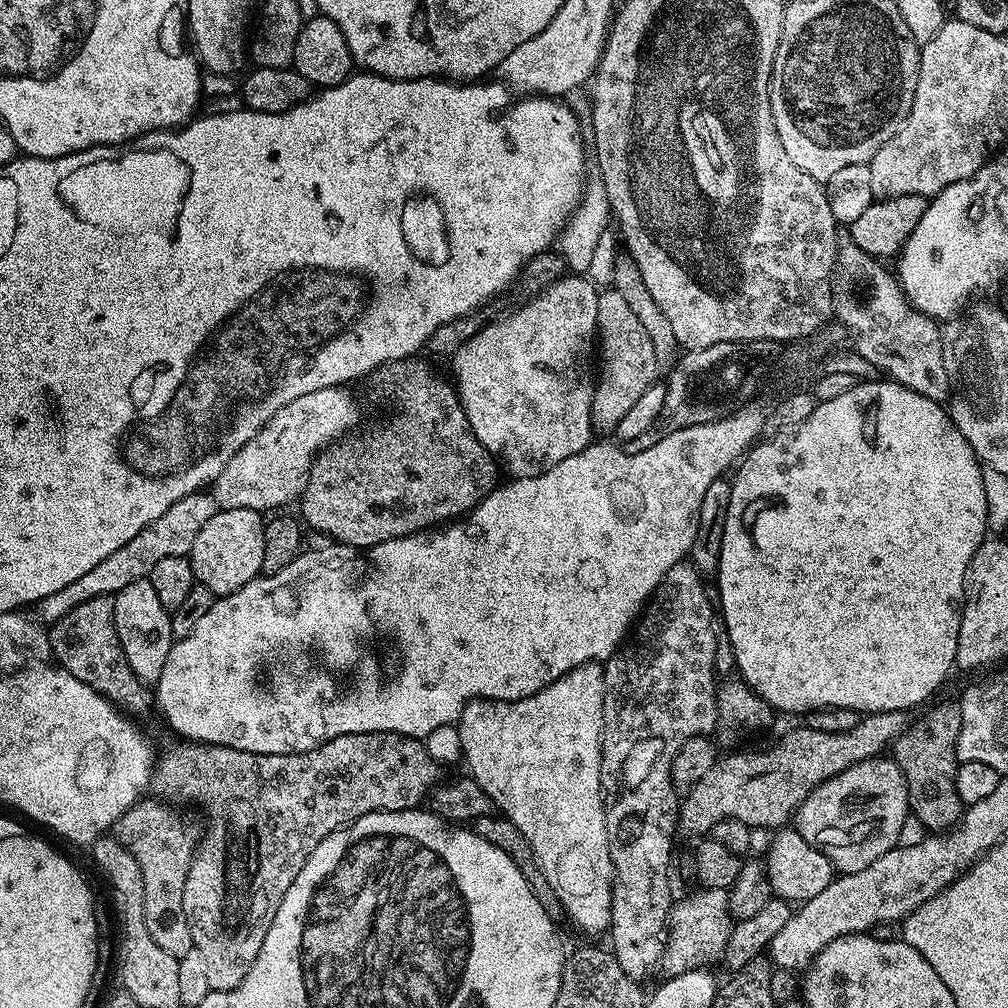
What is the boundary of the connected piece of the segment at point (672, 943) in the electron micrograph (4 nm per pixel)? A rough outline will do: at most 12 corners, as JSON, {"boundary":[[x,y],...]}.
{"boundary":[[728,889],[677,899],[665,977],[712,966],[728,948]]}

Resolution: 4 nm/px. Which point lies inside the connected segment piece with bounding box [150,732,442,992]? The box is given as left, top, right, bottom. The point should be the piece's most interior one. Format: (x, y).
(266, 813)

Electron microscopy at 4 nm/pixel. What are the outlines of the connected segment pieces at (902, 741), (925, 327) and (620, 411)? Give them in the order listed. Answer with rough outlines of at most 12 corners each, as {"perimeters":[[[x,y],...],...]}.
{"perimeters":[[[935,704],[897,738],[911,815],[929,833],[959,824],[962,710]],[[841,243],[832,316],[877,373],[950,396],[942,328]],[[615,290],[598,298],[592,426],[615,433],[657,383],[654,342]]]}

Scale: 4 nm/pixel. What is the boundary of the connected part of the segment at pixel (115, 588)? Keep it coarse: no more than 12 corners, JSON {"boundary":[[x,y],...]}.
{"boundary":[[201,490],[58,594],[51,626],[90,598],[114,597],[161,558],[188,556],[216,500]]}

